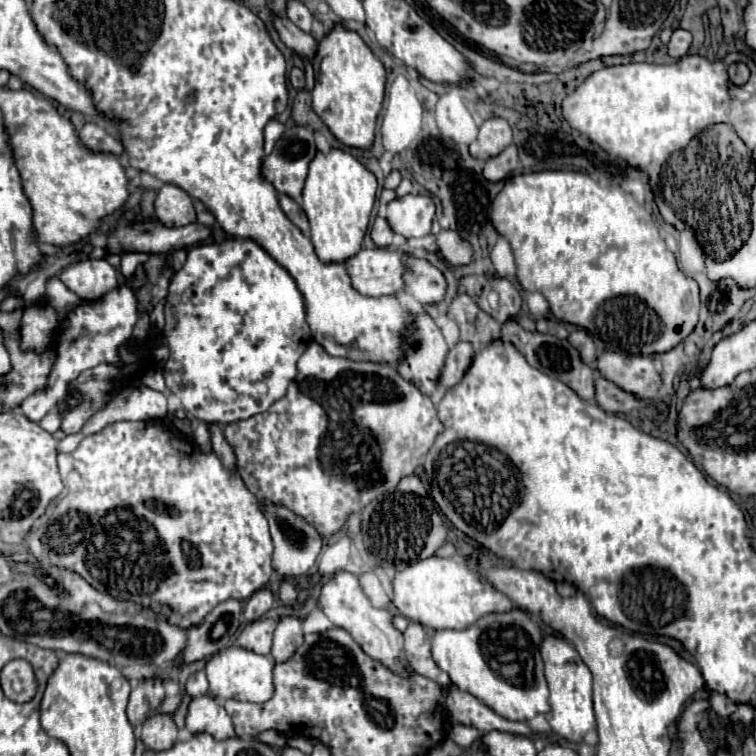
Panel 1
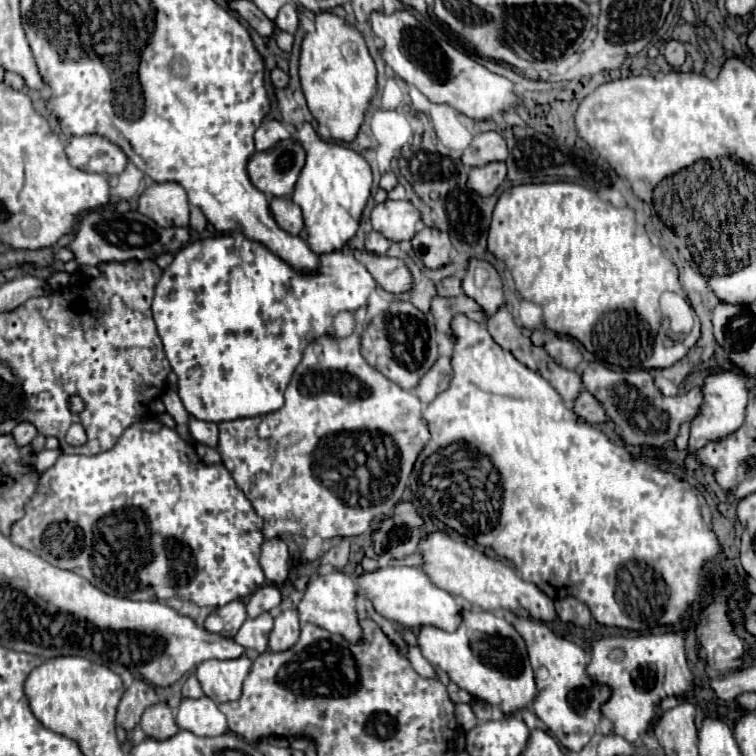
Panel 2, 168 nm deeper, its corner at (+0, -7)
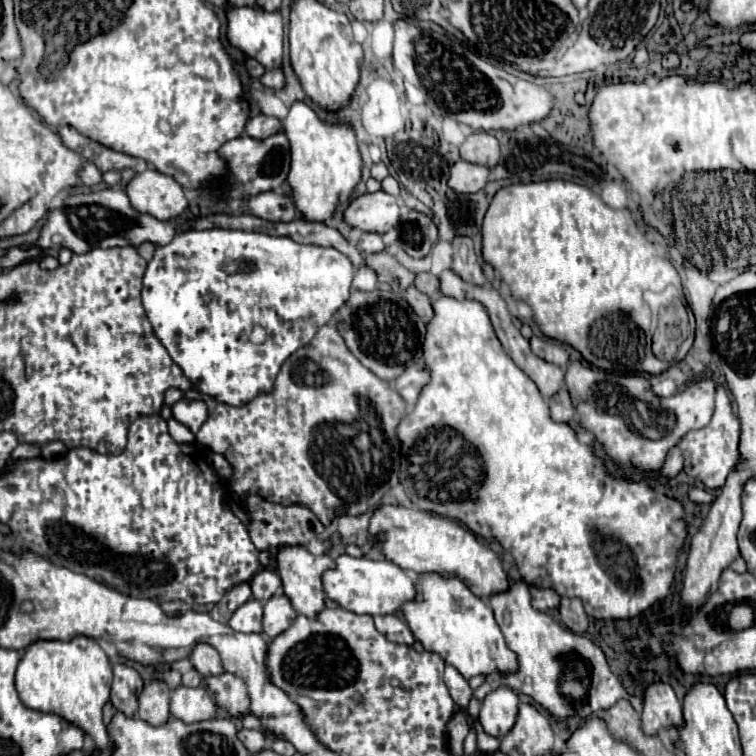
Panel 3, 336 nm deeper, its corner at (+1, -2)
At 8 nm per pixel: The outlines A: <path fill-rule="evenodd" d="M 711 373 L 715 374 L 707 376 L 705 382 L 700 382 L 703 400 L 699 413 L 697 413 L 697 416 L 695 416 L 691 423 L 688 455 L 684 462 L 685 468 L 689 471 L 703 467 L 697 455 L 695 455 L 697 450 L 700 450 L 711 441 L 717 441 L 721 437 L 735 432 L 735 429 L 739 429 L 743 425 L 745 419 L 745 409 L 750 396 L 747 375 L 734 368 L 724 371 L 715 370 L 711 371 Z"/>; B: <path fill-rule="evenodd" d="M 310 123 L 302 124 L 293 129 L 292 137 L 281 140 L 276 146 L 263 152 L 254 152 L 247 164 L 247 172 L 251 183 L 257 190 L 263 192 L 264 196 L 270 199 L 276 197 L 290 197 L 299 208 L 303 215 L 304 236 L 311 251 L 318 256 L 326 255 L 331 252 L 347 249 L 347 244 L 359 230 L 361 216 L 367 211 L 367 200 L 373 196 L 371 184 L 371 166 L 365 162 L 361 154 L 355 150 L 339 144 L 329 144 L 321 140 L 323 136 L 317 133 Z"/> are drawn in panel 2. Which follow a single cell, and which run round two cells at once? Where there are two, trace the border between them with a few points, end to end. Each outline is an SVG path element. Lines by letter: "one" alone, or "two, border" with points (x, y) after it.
A: one
B: two, border (291, 138), (294, 138), (302, 146), (305, 153), (304, 164), (294, 184), (291, 197)

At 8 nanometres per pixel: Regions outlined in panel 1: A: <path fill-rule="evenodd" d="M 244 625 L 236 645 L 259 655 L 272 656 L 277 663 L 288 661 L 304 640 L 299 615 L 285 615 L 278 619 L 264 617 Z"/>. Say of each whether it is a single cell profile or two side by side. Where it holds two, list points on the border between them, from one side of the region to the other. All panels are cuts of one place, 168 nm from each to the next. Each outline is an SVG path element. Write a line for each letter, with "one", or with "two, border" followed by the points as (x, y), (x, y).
A: two, border (277, 619), (272, 632), (270, 655)

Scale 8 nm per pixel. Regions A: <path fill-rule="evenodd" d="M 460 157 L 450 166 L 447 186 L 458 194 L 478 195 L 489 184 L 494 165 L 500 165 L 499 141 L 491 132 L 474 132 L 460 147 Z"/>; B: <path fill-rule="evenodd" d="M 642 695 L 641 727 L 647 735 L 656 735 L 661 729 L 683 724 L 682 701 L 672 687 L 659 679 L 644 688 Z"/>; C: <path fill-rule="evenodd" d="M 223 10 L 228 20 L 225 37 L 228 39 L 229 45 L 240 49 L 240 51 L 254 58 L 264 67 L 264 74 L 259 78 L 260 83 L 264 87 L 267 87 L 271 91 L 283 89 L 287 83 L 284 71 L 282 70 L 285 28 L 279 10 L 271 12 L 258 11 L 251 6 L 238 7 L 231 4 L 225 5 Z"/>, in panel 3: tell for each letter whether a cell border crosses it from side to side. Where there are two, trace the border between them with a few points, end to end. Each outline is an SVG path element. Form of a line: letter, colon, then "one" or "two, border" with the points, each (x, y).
A: two, border (462, 159), (487, 166), (492, 171)
B: one
C: one

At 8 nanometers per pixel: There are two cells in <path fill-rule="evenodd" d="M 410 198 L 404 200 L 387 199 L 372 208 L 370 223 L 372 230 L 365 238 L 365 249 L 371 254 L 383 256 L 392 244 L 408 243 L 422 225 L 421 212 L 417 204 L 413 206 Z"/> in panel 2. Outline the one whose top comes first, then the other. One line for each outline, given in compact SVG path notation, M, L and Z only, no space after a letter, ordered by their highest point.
M408 197L404 200L387 199L382 204L377 204L370 215L372 230L380 232L395 245L403 240L405 243L413 240L423 225L419 206L413 206L409 201Z
M371 230L367 233L364 243L367 252L379 256L385 255L393 244L376 230Z

